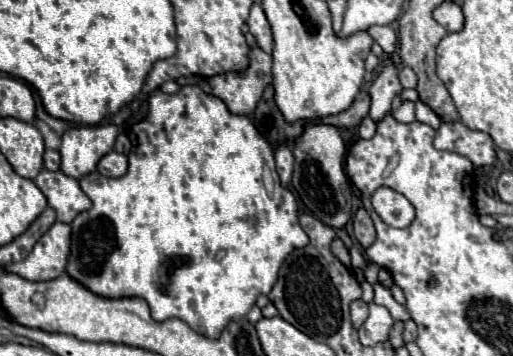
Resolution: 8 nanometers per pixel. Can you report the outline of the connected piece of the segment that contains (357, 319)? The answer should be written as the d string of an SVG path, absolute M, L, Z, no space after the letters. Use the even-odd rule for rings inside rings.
M356 300L356 302L352 302L350 312L352 312L352 324L354 324L354 328L360 328L364 324L366 316L368 316L368 304L364 300Z

